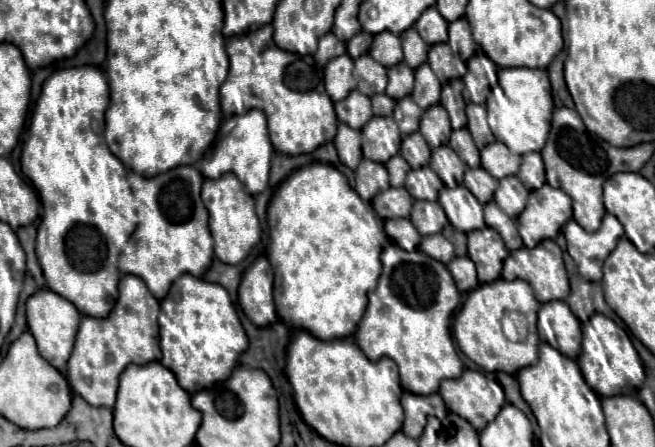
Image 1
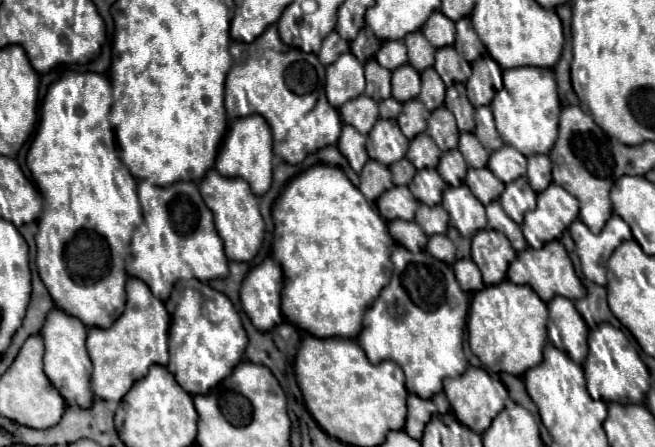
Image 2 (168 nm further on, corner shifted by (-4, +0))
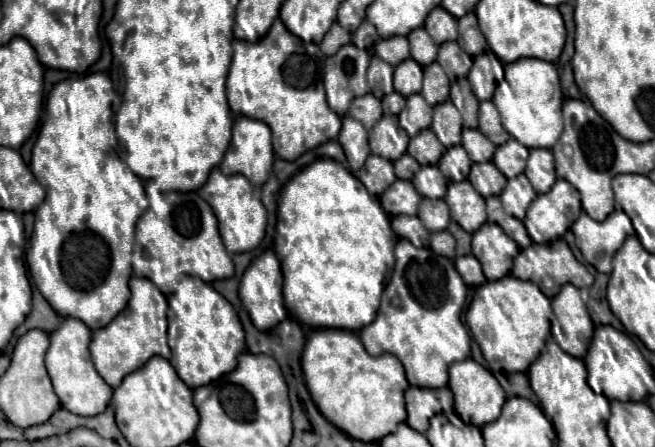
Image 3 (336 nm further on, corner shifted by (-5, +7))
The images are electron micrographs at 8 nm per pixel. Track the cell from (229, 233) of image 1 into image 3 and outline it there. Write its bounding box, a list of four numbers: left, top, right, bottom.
[199,168,267,252]

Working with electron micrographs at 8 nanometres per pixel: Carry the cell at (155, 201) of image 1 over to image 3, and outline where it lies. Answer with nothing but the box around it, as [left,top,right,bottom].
[133,180,233,294]

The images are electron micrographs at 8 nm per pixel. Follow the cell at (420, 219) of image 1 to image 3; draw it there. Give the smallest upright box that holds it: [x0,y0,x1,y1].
[417,198,449,232]

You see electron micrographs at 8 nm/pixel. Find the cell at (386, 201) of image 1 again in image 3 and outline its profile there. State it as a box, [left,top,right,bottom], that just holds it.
[379,180,421,216]

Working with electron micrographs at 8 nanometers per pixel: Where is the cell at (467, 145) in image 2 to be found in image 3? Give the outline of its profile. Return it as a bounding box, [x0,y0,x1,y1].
[461,128,497,162]

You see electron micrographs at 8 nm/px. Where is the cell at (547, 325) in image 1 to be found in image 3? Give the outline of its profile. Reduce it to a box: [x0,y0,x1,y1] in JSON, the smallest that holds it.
[551,284,593,358]

